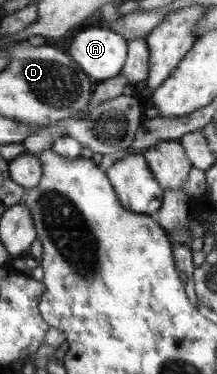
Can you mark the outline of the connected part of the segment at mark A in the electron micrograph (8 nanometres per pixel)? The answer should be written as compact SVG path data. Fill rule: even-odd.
M85 28L74 35L66 51L78 68L96 83L121 74L126 59L126 39L109 28Z

